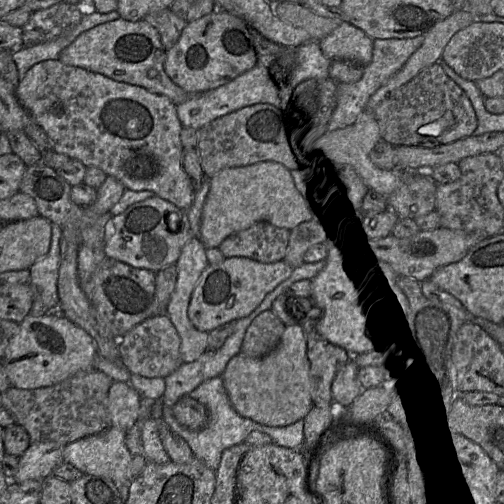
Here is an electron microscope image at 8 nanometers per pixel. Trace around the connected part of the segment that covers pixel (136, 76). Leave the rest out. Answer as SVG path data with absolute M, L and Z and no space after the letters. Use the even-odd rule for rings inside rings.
M118 18L81 33L64 48L59 58L69 66L102 74L113 80L140 86L147 91L166 96L174 104L185 101L191 94L176 85L164 71L166 50L158 31L144 20Z

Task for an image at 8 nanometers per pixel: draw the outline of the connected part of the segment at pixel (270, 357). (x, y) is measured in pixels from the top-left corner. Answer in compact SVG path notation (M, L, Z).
M301 323L287 325L278 345L261 358L241 353L232 357L222 379L231 405L242 417L271 427L288 426L304 419L314 403L307 340Z

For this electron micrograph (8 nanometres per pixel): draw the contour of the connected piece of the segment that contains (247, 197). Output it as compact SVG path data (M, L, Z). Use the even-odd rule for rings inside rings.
M266 160L222 169L210 178L210 189L203 205L199 239L206 248L218 248L231 234L265 220L291 230L315 213L307 190L302 189L282 162Z

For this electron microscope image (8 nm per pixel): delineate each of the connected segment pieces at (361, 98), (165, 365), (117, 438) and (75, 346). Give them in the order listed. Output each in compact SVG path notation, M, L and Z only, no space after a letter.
M424 35L402 39L374 39L373 58L368 65L364 66L361 79L354 83L338 83L337 85L336 108L332 114L329 135L351 126L357 121L374 93L402 69L410 56L423 44L424 39Z
M166 314L152 316L127 332L118 340L120 363L131 374L146 378L166 378L183 363L180 354L181 339Z
M110 427L99 434L67 444L63 448L63 459L80 470L84 475L107 478L118 486L127 485L132 480L131 460L133 455L125 444L126 435L127 432L125 430Z
M49 312L43 315L28 315L20 324L7 349L3 367L10 385L20 389L36 389L52 386L65 379L94 369L97 349L94 340L80 326L62 314Z

